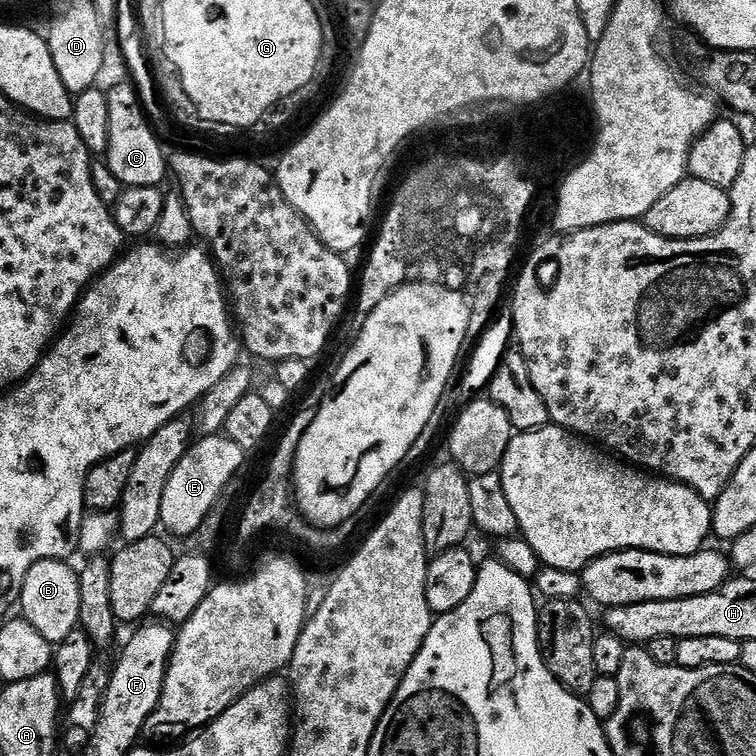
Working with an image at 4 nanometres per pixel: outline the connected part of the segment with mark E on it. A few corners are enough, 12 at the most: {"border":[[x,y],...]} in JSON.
{"border":[[197,439],[162,497],[160,523],[192,538],[246,453]]}

